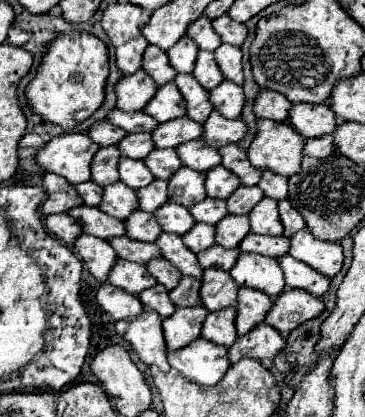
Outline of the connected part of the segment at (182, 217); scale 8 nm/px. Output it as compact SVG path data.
M174 202L162 204L162 208L158 208L158 212L154 212L154 216L164 232L174 232L178 236L182 236L184 232L188 232L194 226L194 218L192 218L190 210L184 206L178 206Z

